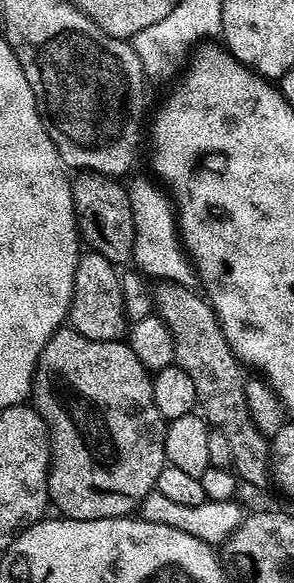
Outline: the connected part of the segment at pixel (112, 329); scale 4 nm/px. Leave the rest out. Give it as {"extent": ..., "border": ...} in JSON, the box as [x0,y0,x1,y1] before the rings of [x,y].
{"extent":[68,252,128,342],"border":[[[93,252],[79,253],[68,322],[73,330],[80,332],[80,336],[88,336],[88,340],[117,342],[127,337],[128,323],[124,312],[122,279],[115,263]]]}

